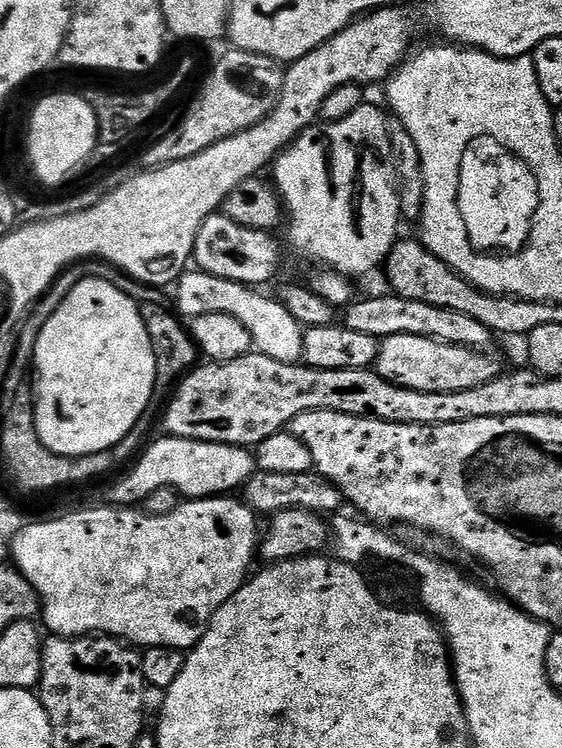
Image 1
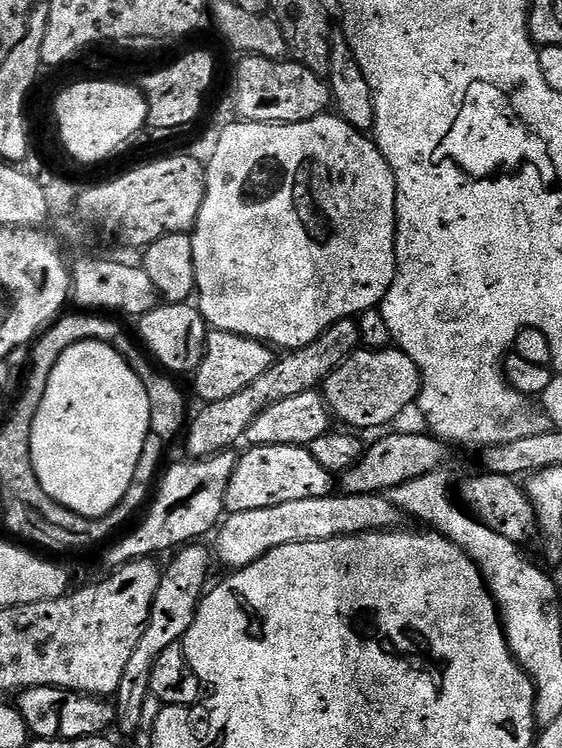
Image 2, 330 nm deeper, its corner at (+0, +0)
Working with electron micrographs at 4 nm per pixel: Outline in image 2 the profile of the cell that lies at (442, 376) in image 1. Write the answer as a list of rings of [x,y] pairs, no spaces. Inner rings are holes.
[[[395,346],[358,350],[324,379],[322,395],[329,413],[344,423],[341,425],[352,430],[387,429],[391,420],[398,419],[411,404],[413,407],[419,401],[420,371],[415,362]]]

